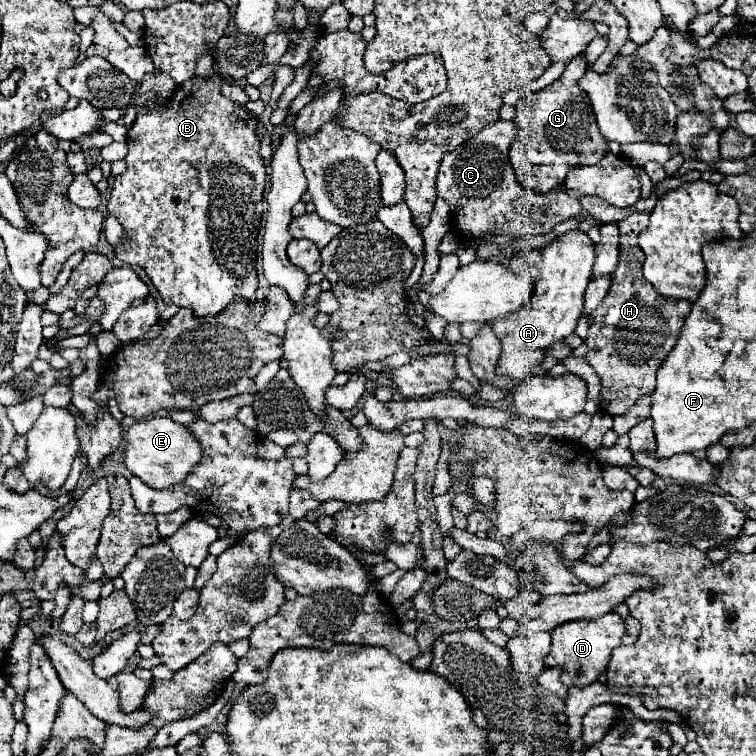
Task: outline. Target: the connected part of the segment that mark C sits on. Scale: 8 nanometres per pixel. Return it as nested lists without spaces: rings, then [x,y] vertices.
[[[497,120],[443,156],[437,174],[437,194],[449,204],[451,230],[457,234],[471,238],[471,234],[487,234],[487,230],[507,230],[507,234],[535,236],[547,234],[557,224],[581,214],[579,198],[571,198],[562,185],[549,194],[535,194],[519,186],[507,156],[515,134],[515,122]]]

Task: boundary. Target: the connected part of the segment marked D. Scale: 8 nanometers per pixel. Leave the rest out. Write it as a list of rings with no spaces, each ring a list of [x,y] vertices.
[[[609,612],[597,620],[571,620],[557,626],[551,636],[551,652],[545,656],[545,666],[561,668],[561,682],[567,688],[585,688],[601,678],[611,660],[613,648],[617,648],[627,634],[625,622],[619,614]]]

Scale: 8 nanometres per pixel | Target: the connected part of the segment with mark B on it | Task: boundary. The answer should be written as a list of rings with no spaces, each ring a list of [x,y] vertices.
[[[213,74],[209,78],[201,78],[195,76],[185,84],[179,84],[175,88],[175,92],[171,94],[169,100],[165,100],[163,104],[157,104],[155,108],[137,108],[137,120],[133,124],[133,128],[129,128],[127,134],[127,144],[129,144],[129,154],[125,158],[127,162],[127,172],[117,176],[113,182],[113,190],[111,190],[111,198],[107,204],[109,214],[113,214],[125,234],[127,234],[127,242],[115,246],[115,256],[121,262],[127,264],[139,264],[141,268],[145,268],[145,272],[149,274],[149,278],[153,280],[153,284],[157,286],[161,298],[167,304],[177,304],[183,308],[191,308],[195,312],[195,316],[217,316],[219,312],[225,310],[225,306],[235,298],[235,296],[243,296],[249,302],[255,302],[255,290],[257,290],[257,270],[255,270],[255,250],[257,250],[257,232],[259,232],[259,224],[261,224],[261,200],[263,200],[263,188],[267,182],[267,172],[265,170],[241,170],[241,124],[233,126],[231,130],[225,132],[225,118],[241,118],[241,106],[239,104],[225,104],[225,96],[221,94],[221,84],[225,82],[225,78],[221,78],[219,74]]]

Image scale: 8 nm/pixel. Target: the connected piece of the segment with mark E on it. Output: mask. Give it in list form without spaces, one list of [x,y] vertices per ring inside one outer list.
[[[169,416],[139,420],[127,430],[125,466],[151,488],[171,488],[181,484],[193,466],[203,458],[201,442],[189,432],[185,424],[173,422]]]

